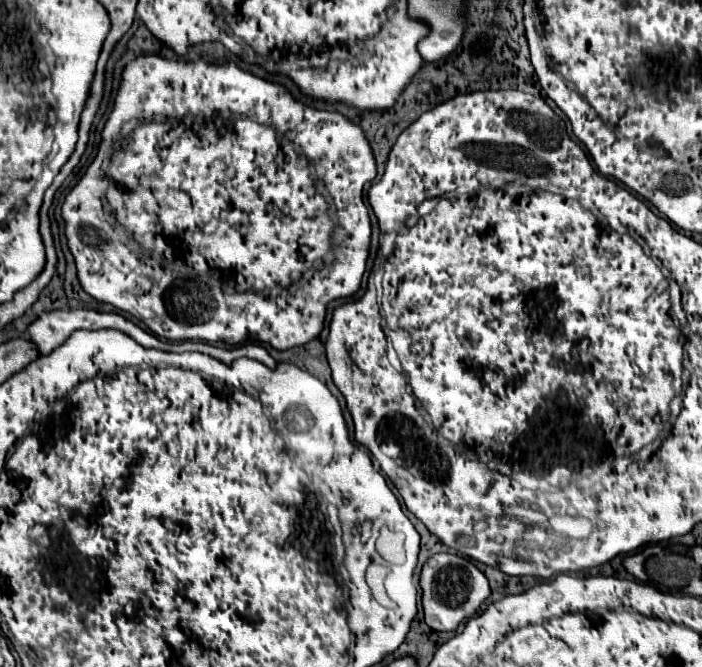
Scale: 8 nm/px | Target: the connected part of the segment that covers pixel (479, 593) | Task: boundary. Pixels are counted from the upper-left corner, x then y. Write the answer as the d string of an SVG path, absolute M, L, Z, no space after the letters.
M435 554L431 556L419 574L421 586L421 606L423 606L423 622L437 632L457 630L463 620L475 616L479 606L491 594L489 582L485 574L467 558L459 554Z

